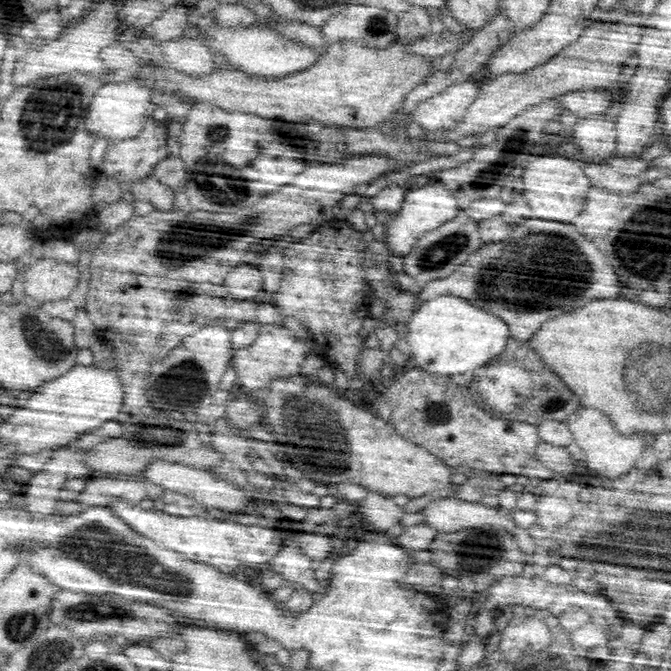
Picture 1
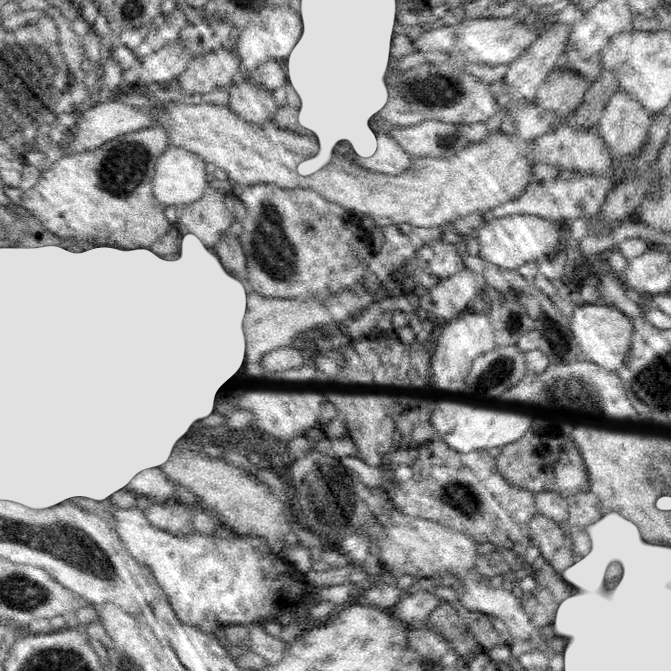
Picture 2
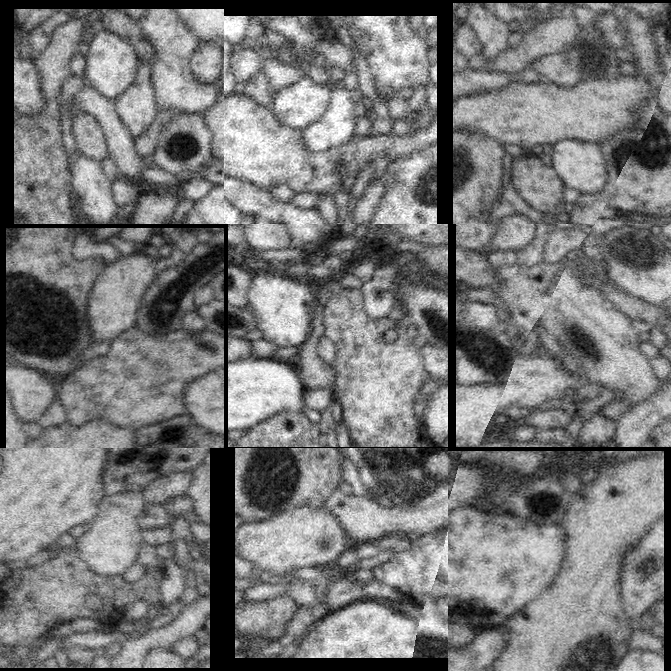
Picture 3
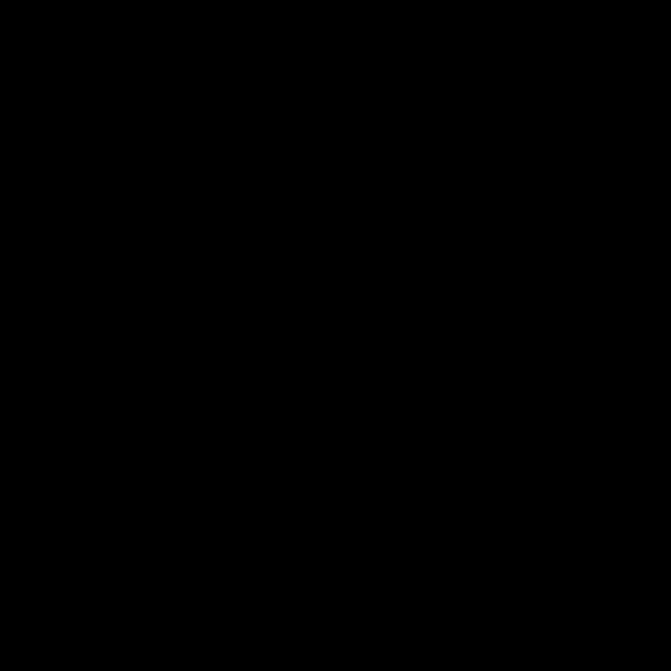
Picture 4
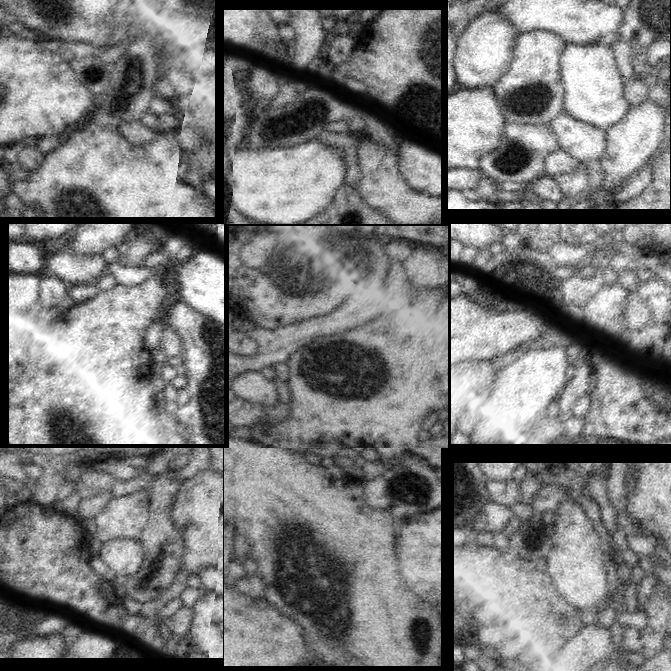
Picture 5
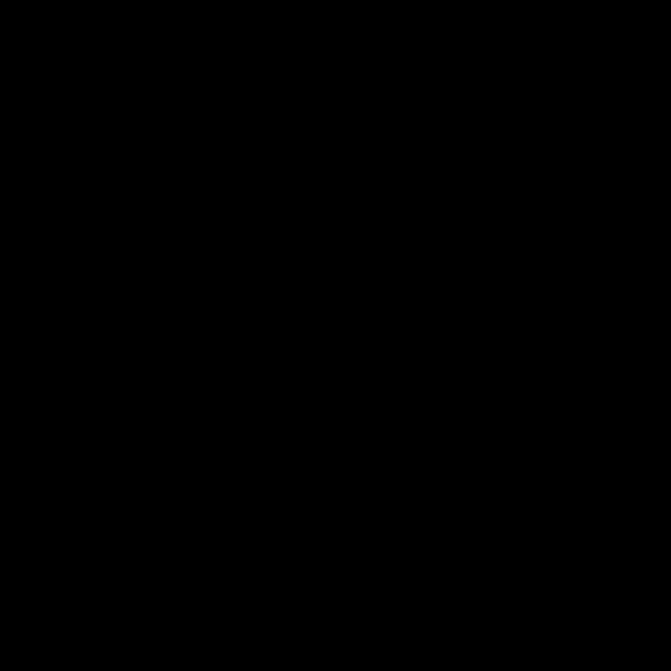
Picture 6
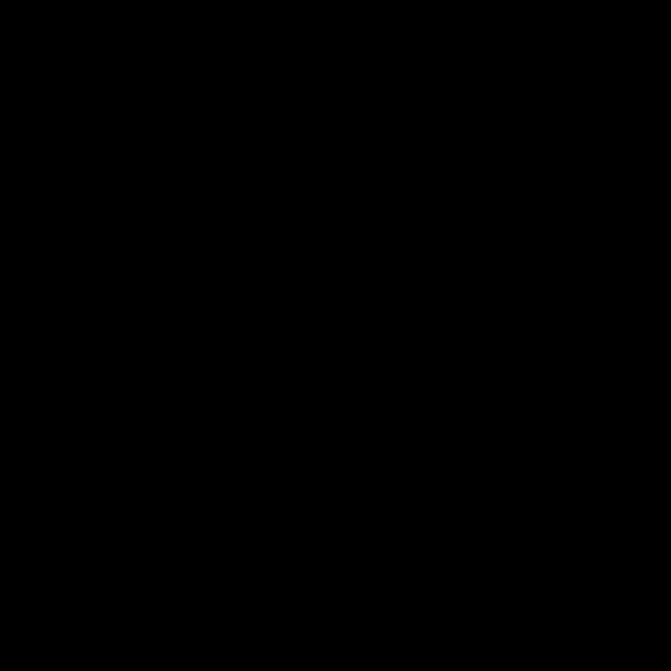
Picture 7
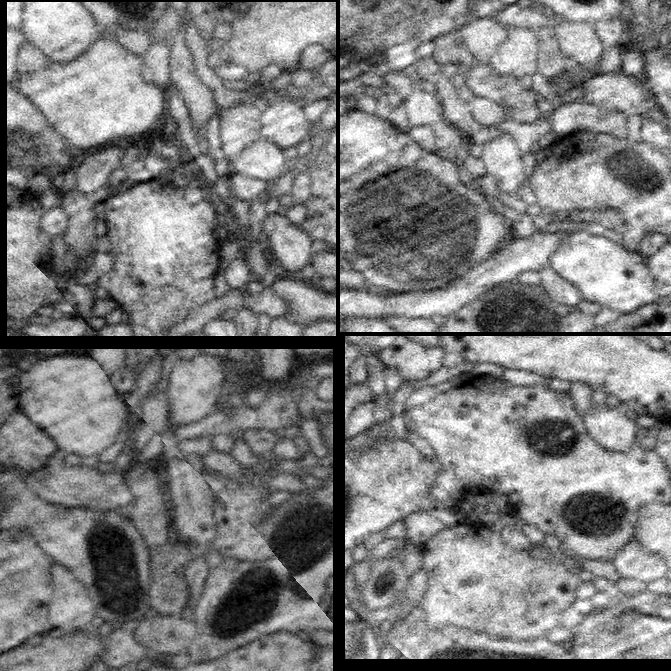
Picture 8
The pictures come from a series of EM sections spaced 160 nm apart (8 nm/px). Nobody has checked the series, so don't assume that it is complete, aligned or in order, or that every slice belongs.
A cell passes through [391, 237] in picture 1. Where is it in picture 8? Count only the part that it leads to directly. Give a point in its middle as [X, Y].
[194, 385]

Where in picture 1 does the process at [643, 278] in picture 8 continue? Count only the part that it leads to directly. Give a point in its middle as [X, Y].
[118, 112]

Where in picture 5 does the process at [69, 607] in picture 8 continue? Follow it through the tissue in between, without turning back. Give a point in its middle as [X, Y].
[577, 565]

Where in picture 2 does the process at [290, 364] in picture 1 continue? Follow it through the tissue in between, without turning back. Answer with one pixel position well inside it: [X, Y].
[283, 408]

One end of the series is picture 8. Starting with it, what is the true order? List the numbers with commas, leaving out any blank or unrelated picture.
8, 5, 3, 2, 1

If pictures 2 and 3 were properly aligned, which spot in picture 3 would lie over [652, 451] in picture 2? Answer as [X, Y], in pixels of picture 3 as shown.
[42, 450]

